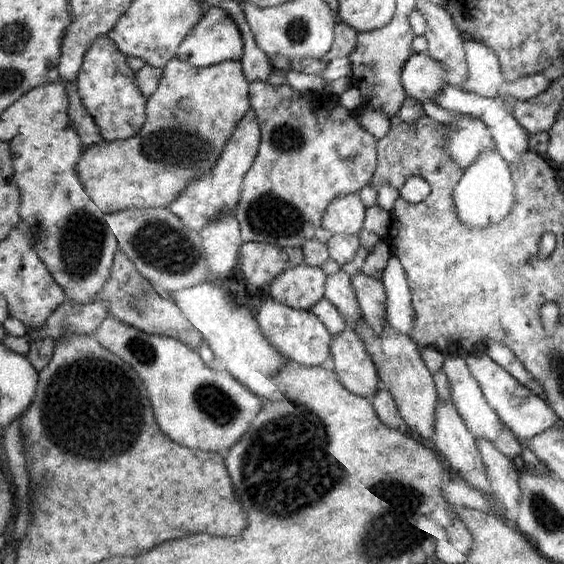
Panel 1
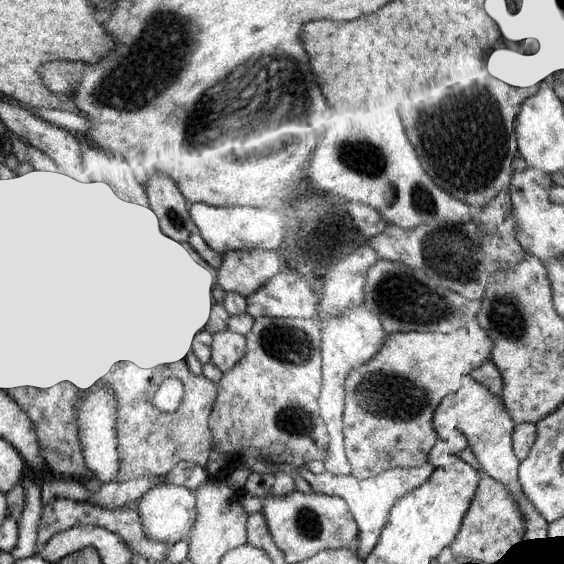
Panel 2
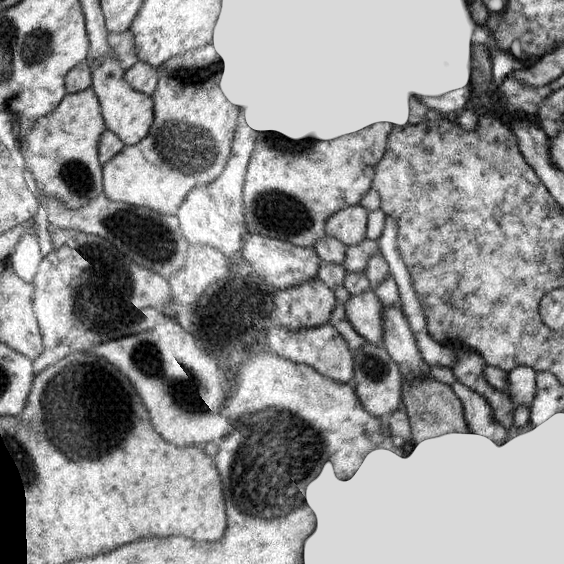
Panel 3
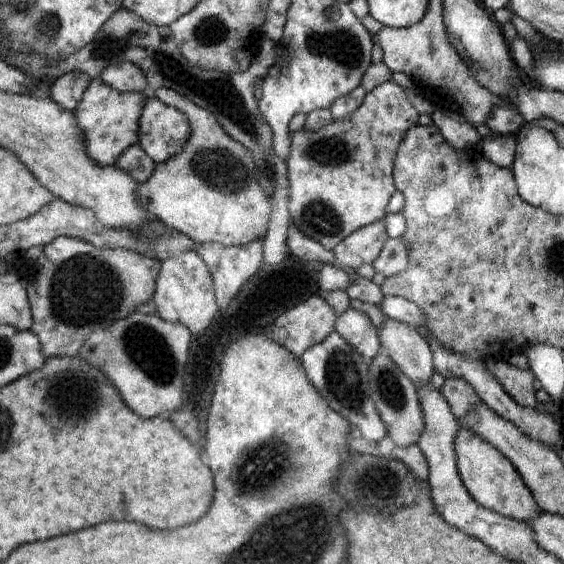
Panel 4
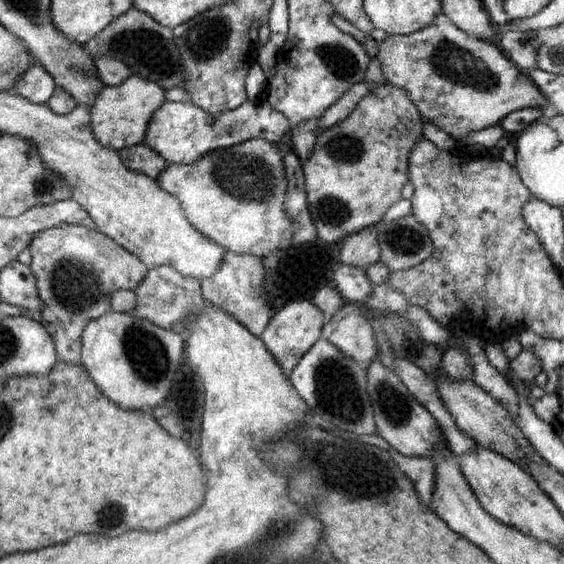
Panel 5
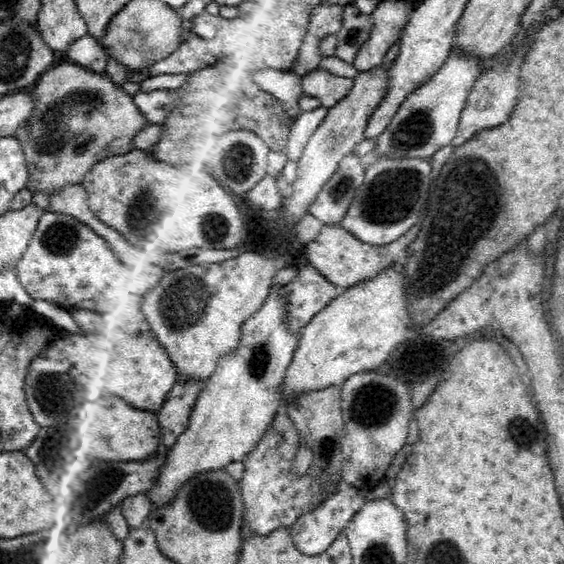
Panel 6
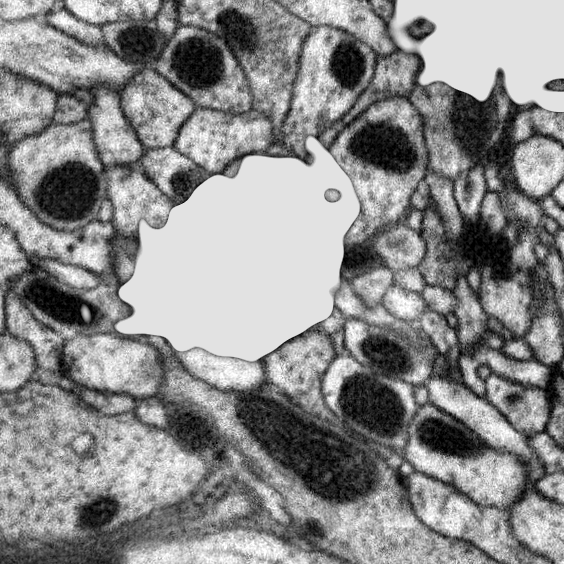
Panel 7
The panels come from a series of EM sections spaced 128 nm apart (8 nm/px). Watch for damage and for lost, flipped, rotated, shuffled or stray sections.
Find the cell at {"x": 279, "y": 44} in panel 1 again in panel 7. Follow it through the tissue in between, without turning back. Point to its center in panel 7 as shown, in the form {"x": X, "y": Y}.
{"x": 332, "y": 70}

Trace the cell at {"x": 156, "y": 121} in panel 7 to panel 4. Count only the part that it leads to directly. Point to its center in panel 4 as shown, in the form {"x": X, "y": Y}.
{"x": 111, "y": 122}

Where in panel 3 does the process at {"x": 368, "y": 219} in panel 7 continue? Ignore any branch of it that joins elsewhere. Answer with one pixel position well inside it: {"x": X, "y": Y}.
{"x": 317, "y": 154}

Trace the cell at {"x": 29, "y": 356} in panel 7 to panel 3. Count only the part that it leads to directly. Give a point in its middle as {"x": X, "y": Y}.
{"x": 3, "y": 378}

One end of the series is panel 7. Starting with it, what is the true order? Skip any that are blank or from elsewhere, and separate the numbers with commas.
7, 6, 5, 4, 3, 2, 1

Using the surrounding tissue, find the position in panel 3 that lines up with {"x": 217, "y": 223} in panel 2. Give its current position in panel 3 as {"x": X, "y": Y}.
{"x": 321, "y": 354}

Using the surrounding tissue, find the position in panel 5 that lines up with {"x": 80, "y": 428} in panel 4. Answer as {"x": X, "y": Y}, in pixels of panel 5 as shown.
{"x": 79, "y": 430}

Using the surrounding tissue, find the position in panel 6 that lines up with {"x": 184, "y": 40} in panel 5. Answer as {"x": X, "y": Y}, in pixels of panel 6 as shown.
{"x": 48, "y": 409}

